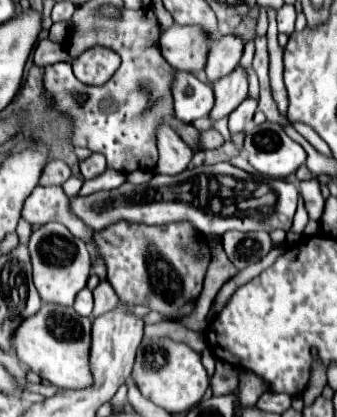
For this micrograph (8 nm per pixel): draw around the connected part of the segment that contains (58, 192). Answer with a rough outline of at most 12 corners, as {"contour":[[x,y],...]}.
{"contour":[[36,187],[24,203],[22,217],[30,225],[64,223],[86,241],[95,257],[93,271],[106,279],[90,229],[68,211],[62,187]]}

